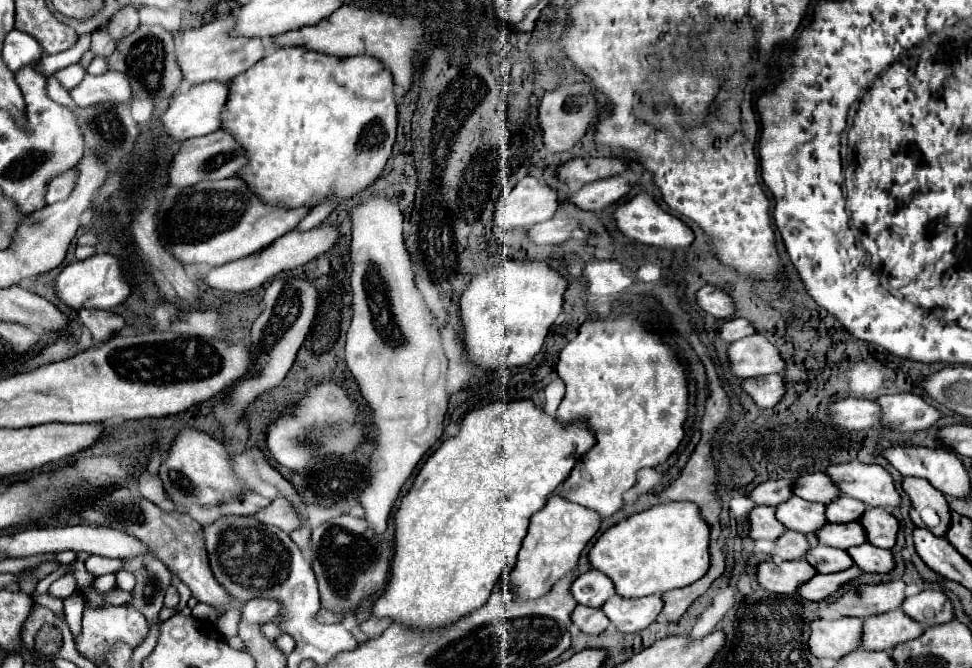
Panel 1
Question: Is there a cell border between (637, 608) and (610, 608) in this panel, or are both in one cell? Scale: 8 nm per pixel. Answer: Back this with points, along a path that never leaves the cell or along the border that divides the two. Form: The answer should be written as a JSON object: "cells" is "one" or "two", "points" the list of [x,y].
{"cells":"one","points":[[618,616]]}

